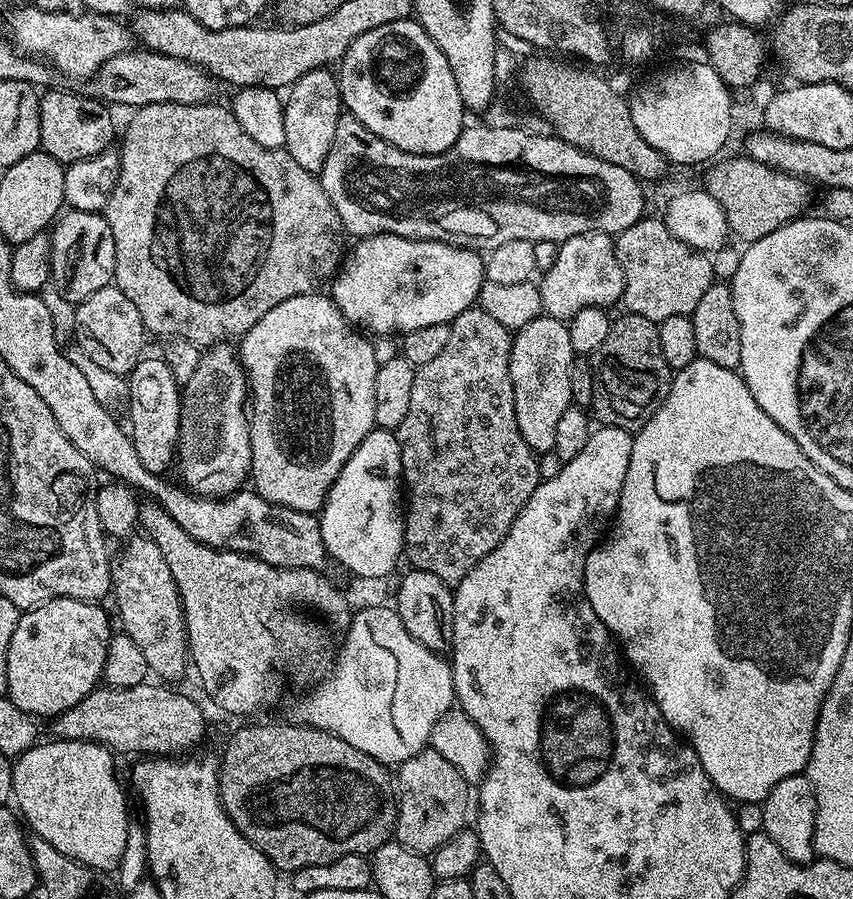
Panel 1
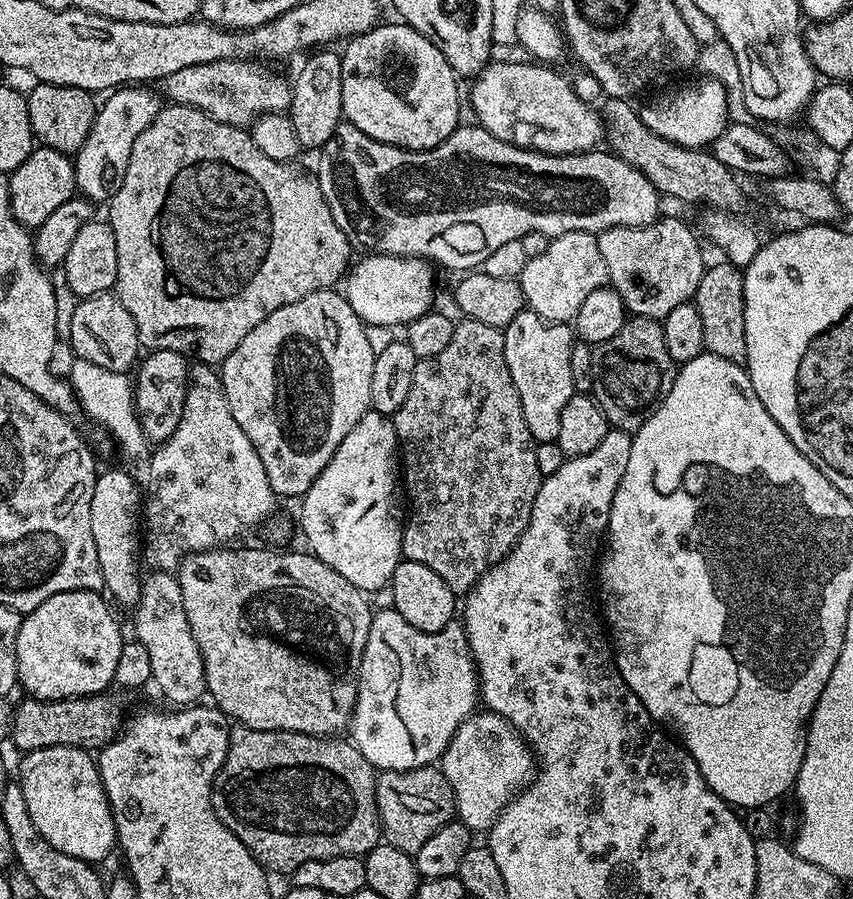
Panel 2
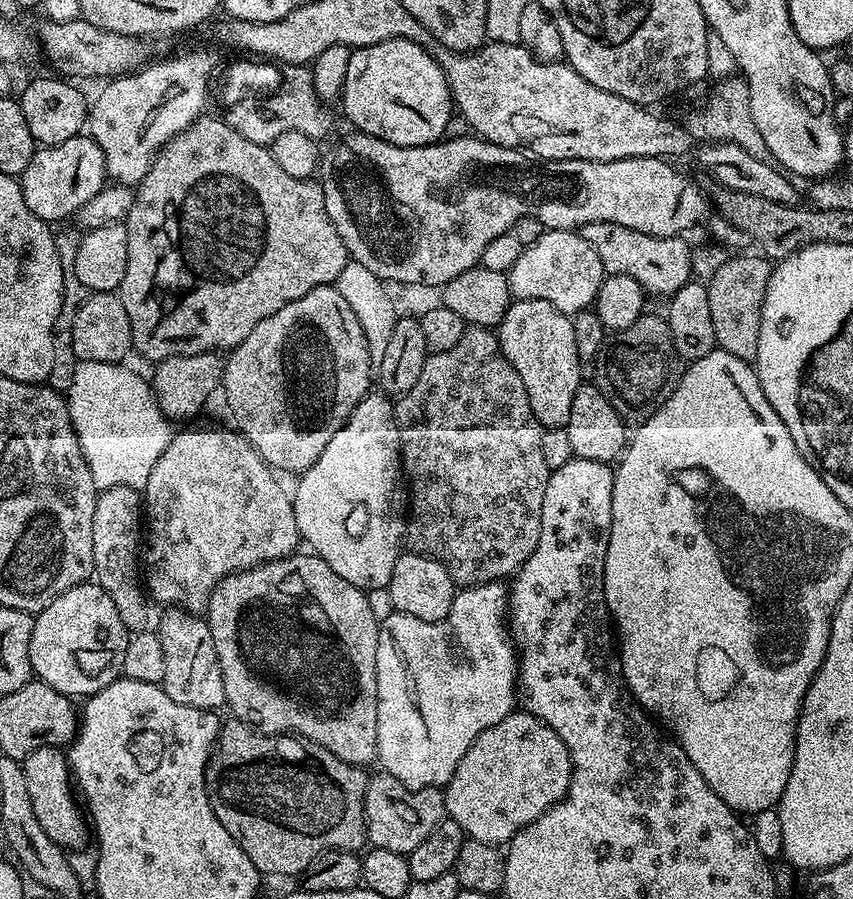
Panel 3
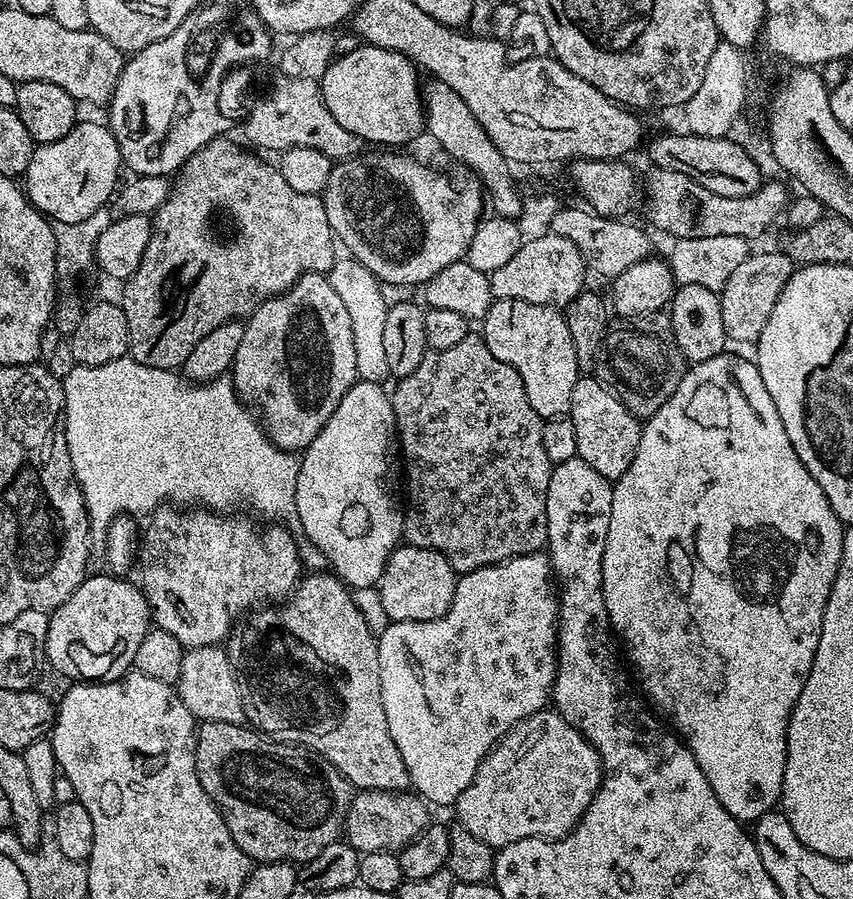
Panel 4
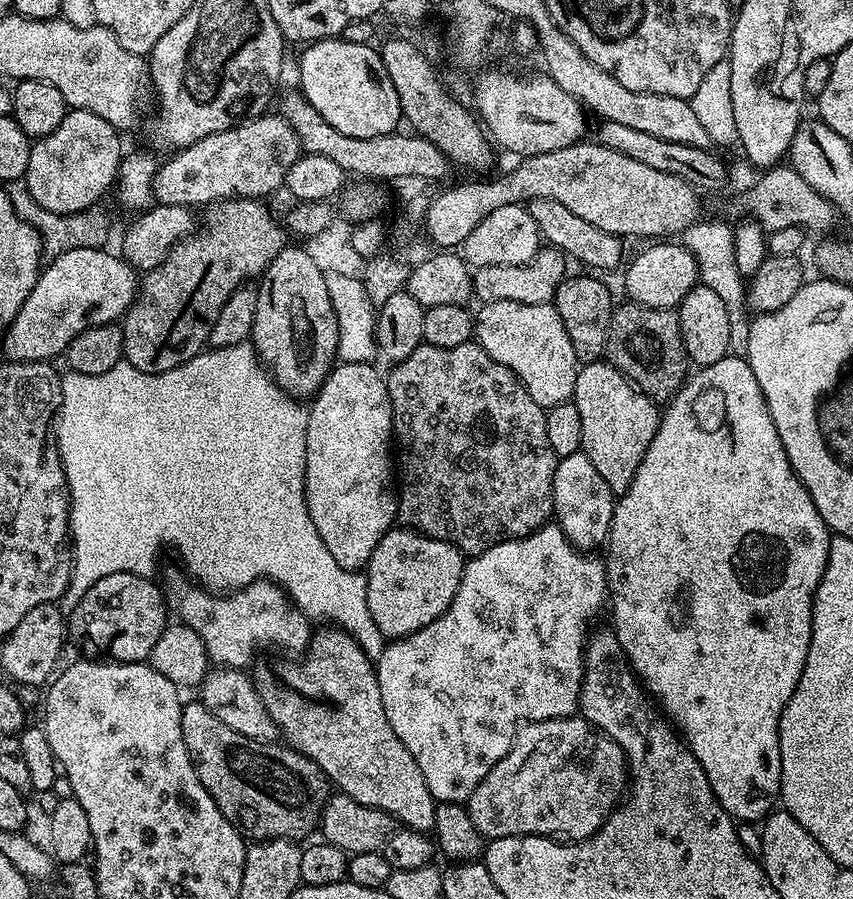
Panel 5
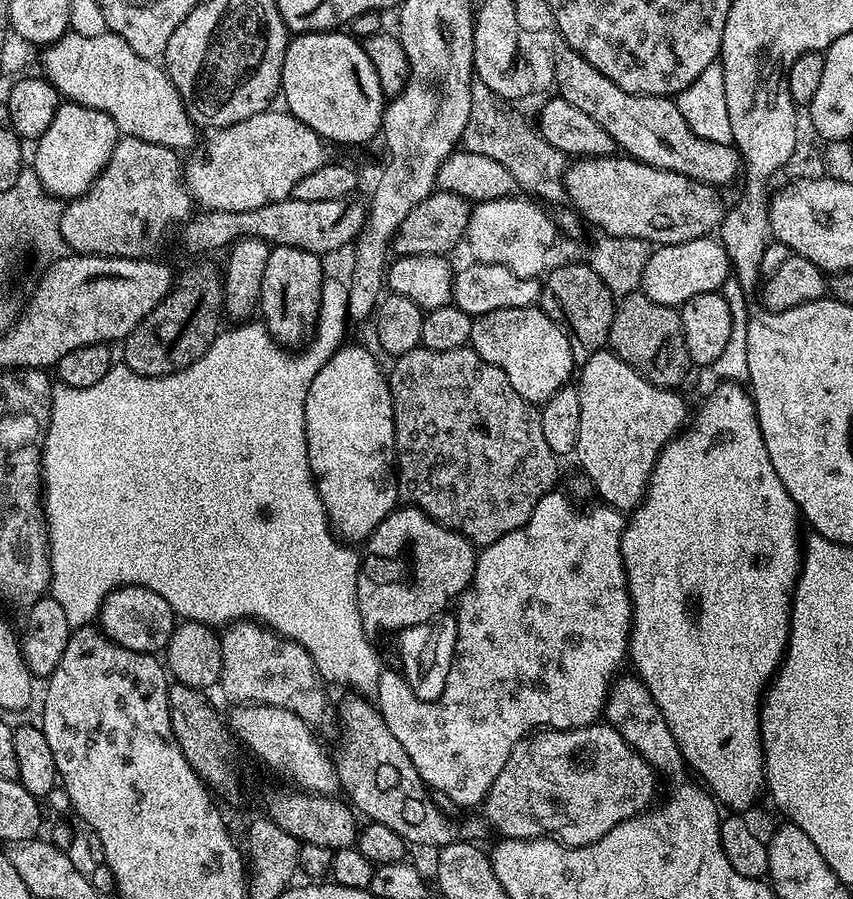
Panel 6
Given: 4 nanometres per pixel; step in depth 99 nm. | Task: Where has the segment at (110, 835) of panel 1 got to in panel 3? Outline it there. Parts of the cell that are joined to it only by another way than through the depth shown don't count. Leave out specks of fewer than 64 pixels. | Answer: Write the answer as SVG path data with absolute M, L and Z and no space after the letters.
M39 748L31 752L22 763L26 770L26 786L34 801L34 818L38 818L38 826L42 826L48 837L65 850L80 848L87 840L89 843L90 824L74 795L74 777L68 766L67 755L60 748Z

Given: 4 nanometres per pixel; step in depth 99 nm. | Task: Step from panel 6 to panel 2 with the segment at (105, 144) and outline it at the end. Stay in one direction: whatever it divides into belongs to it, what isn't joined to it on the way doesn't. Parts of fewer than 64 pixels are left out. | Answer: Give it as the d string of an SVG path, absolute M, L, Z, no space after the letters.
M37 147L33 150L26 162L18 166L8 176L8 189L10 190L10 210L12 217L29 230L39 228L62 202L71 200L77 191L76 166L65 153L53 148Z

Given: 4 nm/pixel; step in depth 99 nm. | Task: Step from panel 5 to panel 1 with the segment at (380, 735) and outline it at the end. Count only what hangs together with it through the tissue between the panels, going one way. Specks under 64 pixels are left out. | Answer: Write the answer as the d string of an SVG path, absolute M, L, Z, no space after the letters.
M157 502L141 503L139 505L139 527L143 535L149 540L153 540L162 550L162 558L166 558L166 566L170 566L170 574L174 574L176 589L180 595L180 605L184 607L184 630L188 638L188 655L191 667L196 667L196 676L200 679L200 684L204 687L204 692L221 708L224 712L229 712L232 716L252 716L263 704L268 704L276 696L276 687L280 684L280 676L276 672L304 672L311 664L320 664L337 647L338 637L347 632L348 625L351 624L354 615L353 609L348 609L348 600L344 597L344 592L336 584L331 584L324 577L323 571L314 569L280 569L278 566L267 565L256 557L248 556L246 553L236 553L228 551L227 548L213 548L210 545L200 544L194 538L182 530L182 526L170 518L163 507Z

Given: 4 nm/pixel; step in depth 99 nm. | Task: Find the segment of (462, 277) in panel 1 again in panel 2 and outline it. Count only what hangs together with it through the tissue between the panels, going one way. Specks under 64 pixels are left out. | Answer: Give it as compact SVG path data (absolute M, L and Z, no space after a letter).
M364 254L361 257L360 261L357 259L351 265L342 291L350 302L354 314L358 314L358 318L363 320L365 325L377 324L395 329L396 324L406 326L433 307L436 276L432 273L434 268L429 261L379 254Z

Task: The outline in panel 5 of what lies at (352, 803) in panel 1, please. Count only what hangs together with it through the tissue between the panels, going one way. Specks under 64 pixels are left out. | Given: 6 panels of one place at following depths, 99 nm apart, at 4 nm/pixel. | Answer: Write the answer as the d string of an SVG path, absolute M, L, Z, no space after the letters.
M199 702L185 703L180 721L182 742L186 742L186 754L190 754L200 784L245 841L299 841L300 836L317 831L330 784L313 760L283 743L251 740L230 730Z

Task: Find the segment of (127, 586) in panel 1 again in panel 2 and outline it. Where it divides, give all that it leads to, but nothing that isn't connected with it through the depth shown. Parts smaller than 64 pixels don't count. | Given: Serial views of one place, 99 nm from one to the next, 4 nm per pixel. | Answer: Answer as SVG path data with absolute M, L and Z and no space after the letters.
M153 571L152 577L143 581L141 598L134 607L136 613L135 639L146 646L150 654L150 670L152 671L151 683L160 687L160 692L169 700L172 706L192 706L201 695L205 695L204 686L204 663L198 642L190 628L190 622L186 618L186 606L182 602L182 586L175 575L166 572Z

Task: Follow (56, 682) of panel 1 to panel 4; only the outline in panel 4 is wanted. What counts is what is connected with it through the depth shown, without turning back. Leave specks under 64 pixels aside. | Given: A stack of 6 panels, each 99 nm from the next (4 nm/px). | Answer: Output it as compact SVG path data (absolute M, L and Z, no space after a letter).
M112 574L106 576L89 575L56 608L51 609L48 617L48 633L46 634L47 663L56 672L69 676L72 682L99 682L102 680L118 680L135 665L138 645L146 638L152 624L152 612L143 591L128 578L117 578Z

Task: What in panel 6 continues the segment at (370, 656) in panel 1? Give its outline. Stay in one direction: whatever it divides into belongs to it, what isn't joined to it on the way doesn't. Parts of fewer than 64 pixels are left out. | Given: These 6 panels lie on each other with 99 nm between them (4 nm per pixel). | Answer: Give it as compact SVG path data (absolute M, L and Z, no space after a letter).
M560 490L547 492L538 502L538 506L534 506L534 514L530 514L530 518L522 527L498 538L498 542L479 549L471 585L465 588L462 595L455 601L456 635L459 643L461 645L464 643L464 672L468 675L469 682L472 683L472 692L453 692L452 690L440 697L436 703L432 703L420 701L404 678L400 678L397 684L388 678L380 681L378 707L386 726L390 726L390 734L394 734L394 738L398 738L398 742L402 742L402 750L406 750L406 754L410 754L410 758L414 762L414 770L418 770L418 774L429 789L442 790L442 794L454 798L454 802L464 810L474 807L475 804L476 807L483 805L490 786L494 786L494 778L498 778L502 766L506 766L506 758L510 758L516 743L533 730L585 728L597 723L601 719L604 704L608 700L608 690L612 686L612 681L621 671L621 669L619 670L620 663L623 660L625 663L628 656L628 636L632 633L632 603L628 593L626 570L622 562L625 513L607 506L588 508L585 512L579 512L571 504L573 501L563 491L561 492Z

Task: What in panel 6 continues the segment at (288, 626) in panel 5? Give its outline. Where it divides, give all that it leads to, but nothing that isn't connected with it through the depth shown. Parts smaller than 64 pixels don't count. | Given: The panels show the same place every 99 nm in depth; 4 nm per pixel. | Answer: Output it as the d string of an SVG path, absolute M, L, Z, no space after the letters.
M237 622L227 625L220 636L220 649L222 650L222 674L218 685L219 691L224 691L230 699L236 700L237 705L265 704L275 708L285 708L298 718L312 725L313 729L320 727L328 720L328 692L326 681L316 669L316 663L301 644L292 640L281 639L270 628L255 622Z

